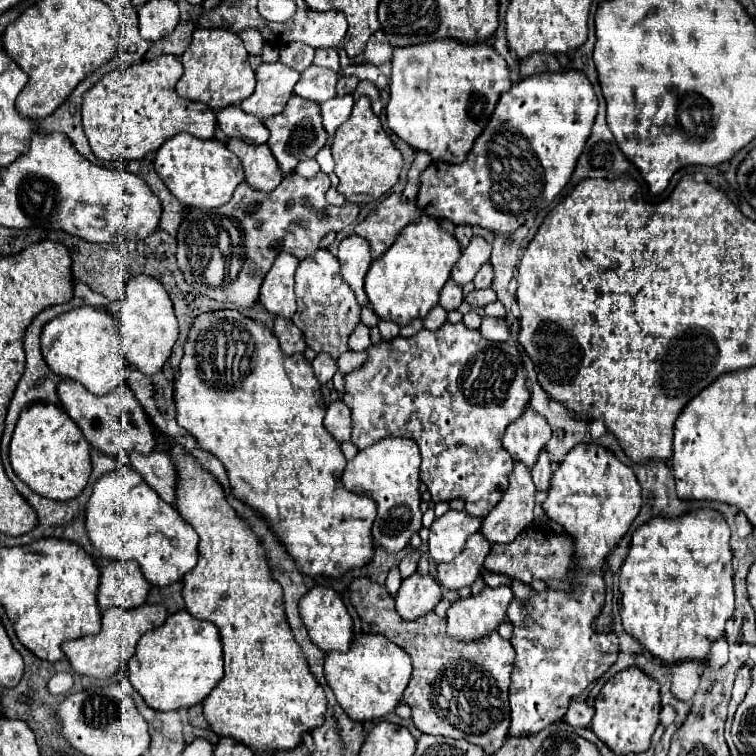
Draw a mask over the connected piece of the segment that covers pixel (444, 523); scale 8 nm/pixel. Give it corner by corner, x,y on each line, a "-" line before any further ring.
446,511
442,517
436,517
430,527
430,557
438,563
450,561
462,551
466,539
472,533
478,533
482,519
472,519
464,511

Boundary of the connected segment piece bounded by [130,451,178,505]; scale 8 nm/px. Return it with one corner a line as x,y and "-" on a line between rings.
152,451
150,455
140,455
140,453
130,453
132,467
150,483
150,487
166,501
174,503
176,497
176,485
178,485
178,471
170,457
166,453

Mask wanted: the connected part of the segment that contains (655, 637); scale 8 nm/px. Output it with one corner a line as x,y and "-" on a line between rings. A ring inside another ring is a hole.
698,509
698,511
690,511
682,517
676,519
650,519
646,525
638,527
632,535
632,545
630,545
630,553
620,569
620,591
622,591
622,625
626,629
628,635
632,635
634,639
638,639
642,643
642,647
646,651
650,651
654,657
662,659
668,665
674,663
682,663
682,661
704,661
710,653
710,647
714,641
718,641
724,635
724,625
726,621
732,617
734,613
734,583
732,583
732,549
728,545
730,541
730,527
726,523
726,519
722,517
722,513
714,511
714,509

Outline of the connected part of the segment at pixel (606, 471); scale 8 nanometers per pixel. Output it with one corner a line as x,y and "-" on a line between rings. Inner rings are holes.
598,443
576,445
552,475
552,487
542,509
572,537
572,591
532,591
526,603
512,597
508,605
506,615
514,629
510,643
516,651
510,675
510,735
536,735
550,723
560,721
570,701
616,663
618,635
614,631
596,633
594,619
604,607
604,561
628,533
640,507
642,491
634,471

